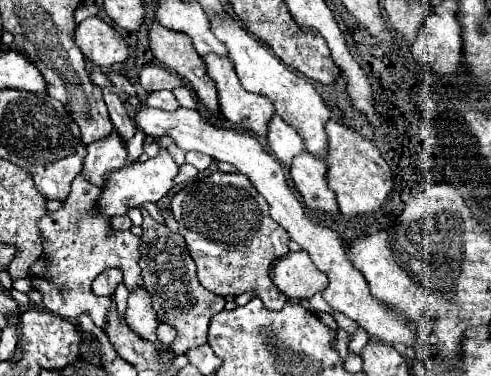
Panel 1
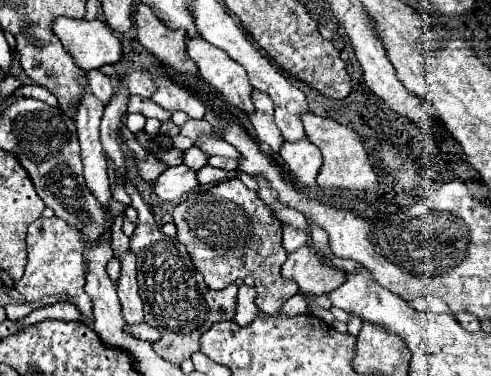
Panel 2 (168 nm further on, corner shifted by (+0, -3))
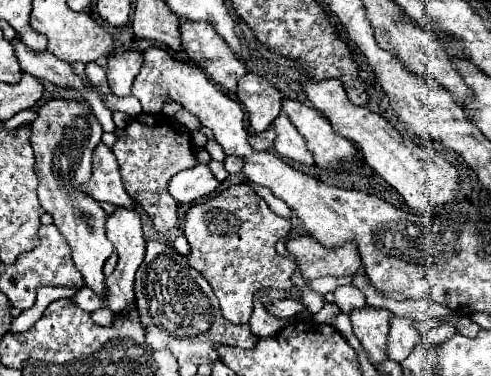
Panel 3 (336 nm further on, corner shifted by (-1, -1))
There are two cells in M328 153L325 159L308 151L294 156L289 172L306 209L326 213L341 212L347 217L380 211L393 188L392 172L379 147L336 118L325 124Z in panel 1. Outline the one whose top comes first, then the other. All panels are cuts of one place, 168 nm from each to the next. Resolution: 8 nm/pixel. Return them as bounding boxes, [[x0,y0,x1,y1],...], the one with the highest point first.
[[324,118,393,217],[289,151,339,213]]

